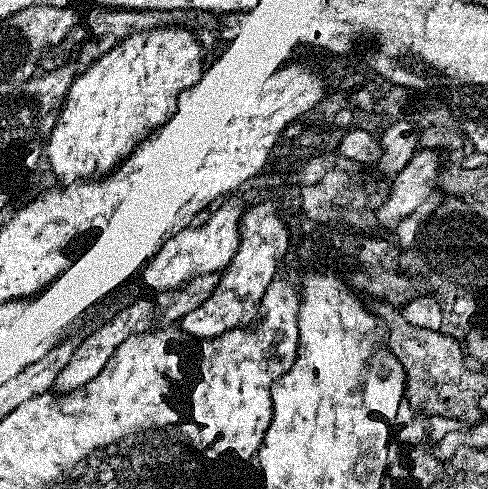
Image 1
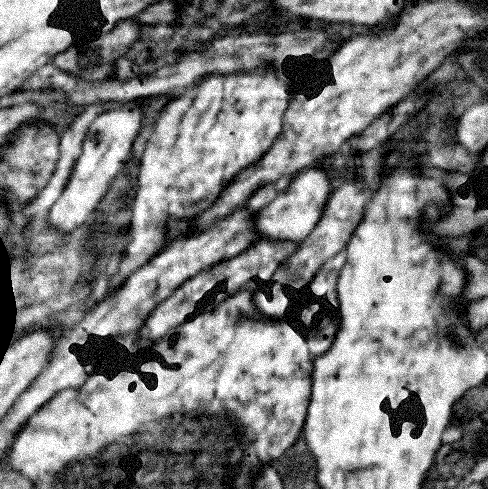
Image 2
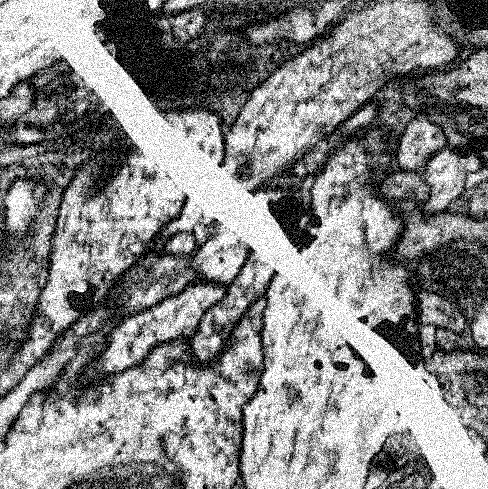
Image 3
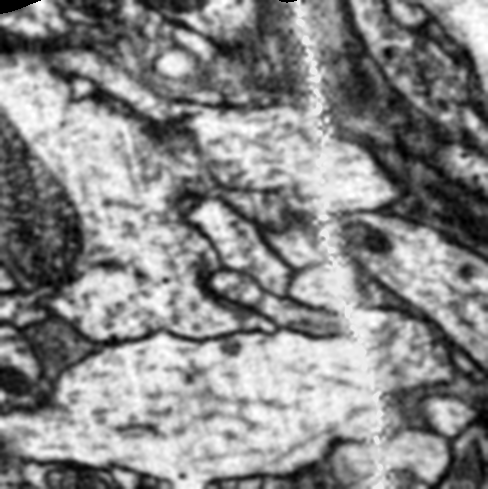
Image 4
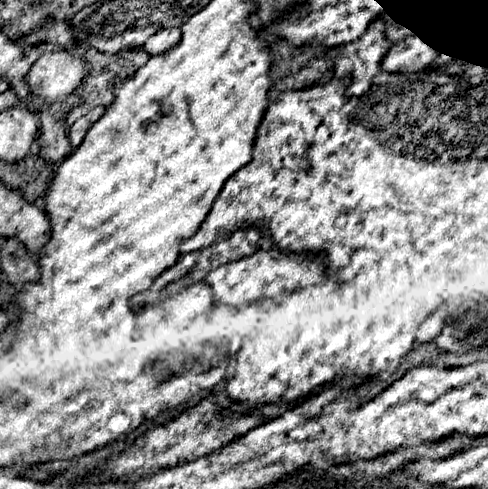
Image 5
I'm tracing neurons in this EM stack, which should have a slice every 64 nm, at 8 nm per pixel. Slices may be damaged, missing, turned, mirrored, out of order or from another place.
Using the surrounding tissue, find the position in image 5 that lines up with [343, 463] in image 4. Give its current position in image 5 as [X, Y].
[39, 222]

